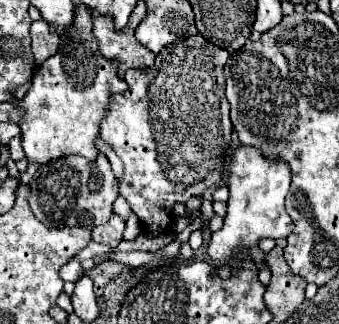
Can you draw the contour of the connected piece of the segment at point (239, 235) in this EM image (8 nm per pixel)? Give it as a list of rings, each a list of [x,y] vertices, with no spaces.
[[[238,146],[232,154],[228,172],[228,208],[224,226],[212,234],[208,242],[208,256],[214,264],[224,264],[236,258],[236,252],[246,250],[262,238],[286,238],[292,234],[292,218],[284,210],[284,198],[290,188],[290,166],[286,162],[270,160],[254,146]]]

